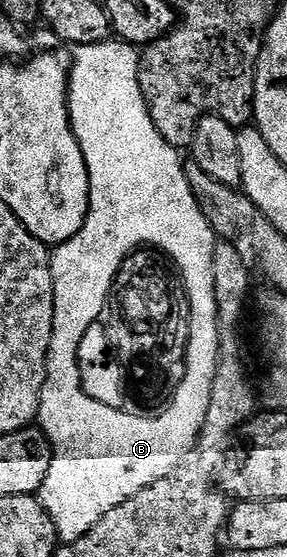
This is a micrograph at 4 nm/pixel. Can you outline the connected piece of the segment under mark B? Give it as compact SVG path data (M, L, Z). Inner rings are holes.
M110 40L108 42L100 42L99 44L87 44L86 46L76 47L72 51L72 54L73 62L71 58L71 69L69 72L69 119L73 125L75 140L79 142L79 148L83 152L83 160L87 164L87 172L89 173L89 211L87 212L87 220L83 224L81 231L75 236L71 236L71 240L67 240L63 244L56 246L51 254L53 331L51 332L51 344L47 352L45 383L41 389L41 403L37 409L37 422L39 423L39 429L44 432L50 446L53 447L53 459L49 465L47 476L41 485L39 497L43 508L51 516L51 520L57 526L58 531L77 530L76 532L88 532L96 526L99 519L107 516L107 512L111 512L117 506L121 506L127 499L134 498L143 488L147 488L151 484L155 484L159 480L166 478L175 467L180 466L181 459L184 458L185 454L197 445L197 440L201 436L201 429L205 426L207 408L211 404L211 390L215 384L217 363L221 360L222 328L217 319L215 272L213 271L213 249L218 239L213 233L211 224L207 224L207 220L203 216L203 212L191 192L191 184L187 184L183 158L177 155L180 154L178 147L167 144L167 140L163 140L163 136L159 136L159 132L151 120L149 109L147 108L145 97L139 84L141 55L138 47L131 46L129 43L120 40ZM147 240L149 242L161 242L162 247L165 247L167 250L173 250L173 254L177 254L177 262L181 262L181 266L185 266L185 278L189 278L189 291L193 294L193 340L192 346L189 346L189 378L185 378L185 386L181 386L179 400L176 401L176 405L173 406L171 412L155 420L142 420L124 417L121 414L113 414L113 410L105 410L105 406L90 402L89 398L77 394L77 366L73 366L73 354L77 354L77 338L81 338L81 330L85 330L85 326L89 326L89 318L93 318L93 314L97 314L97 310L101 306L101 298L105 298L105 290L109 290L109 278L113 278L113 270L117 269L117 262L121 262L121 254L125 254L125 251L129 250L130 246L135 246L137 242L145 242Z

